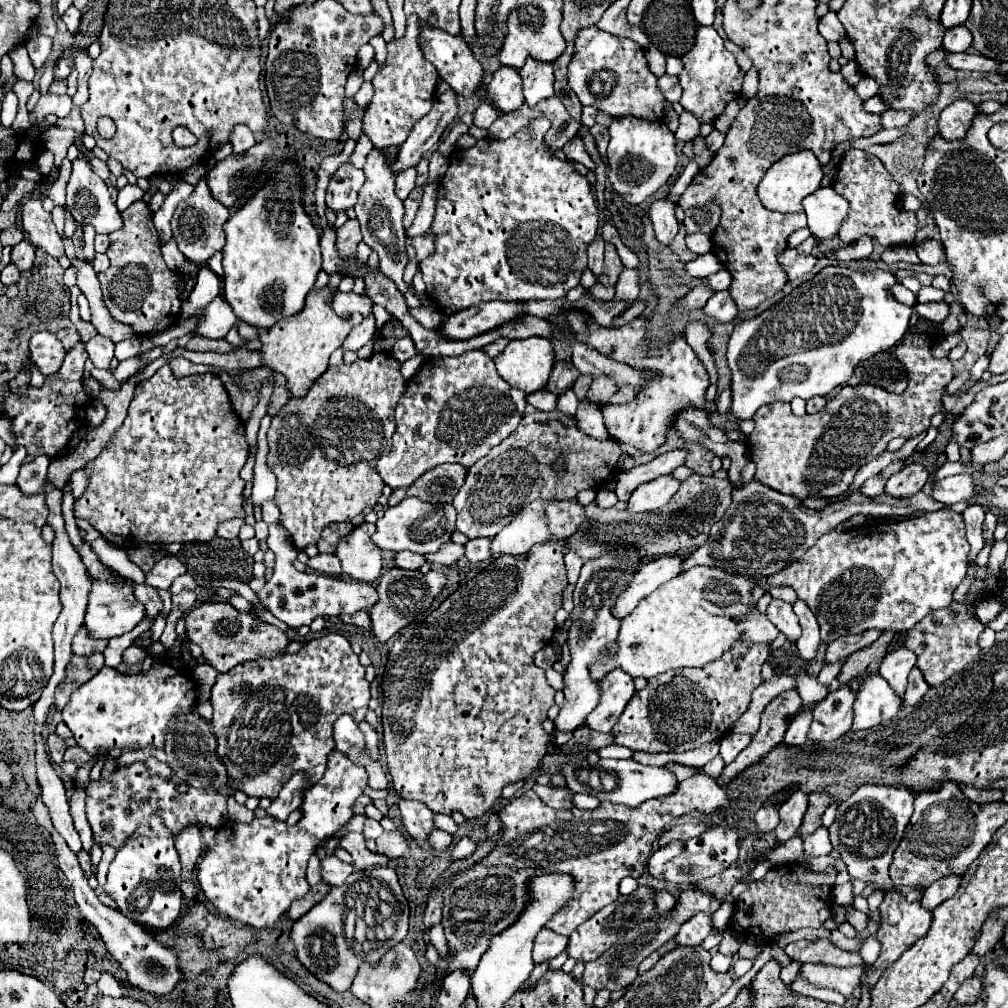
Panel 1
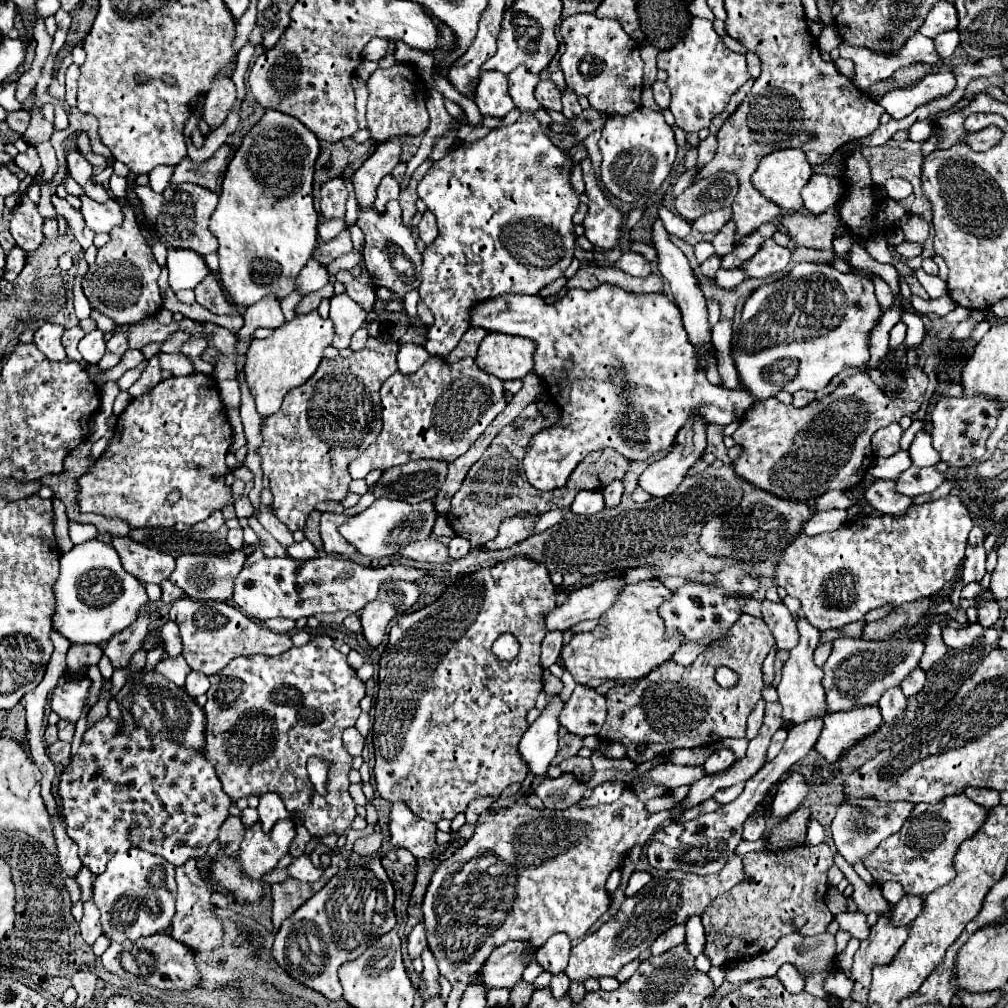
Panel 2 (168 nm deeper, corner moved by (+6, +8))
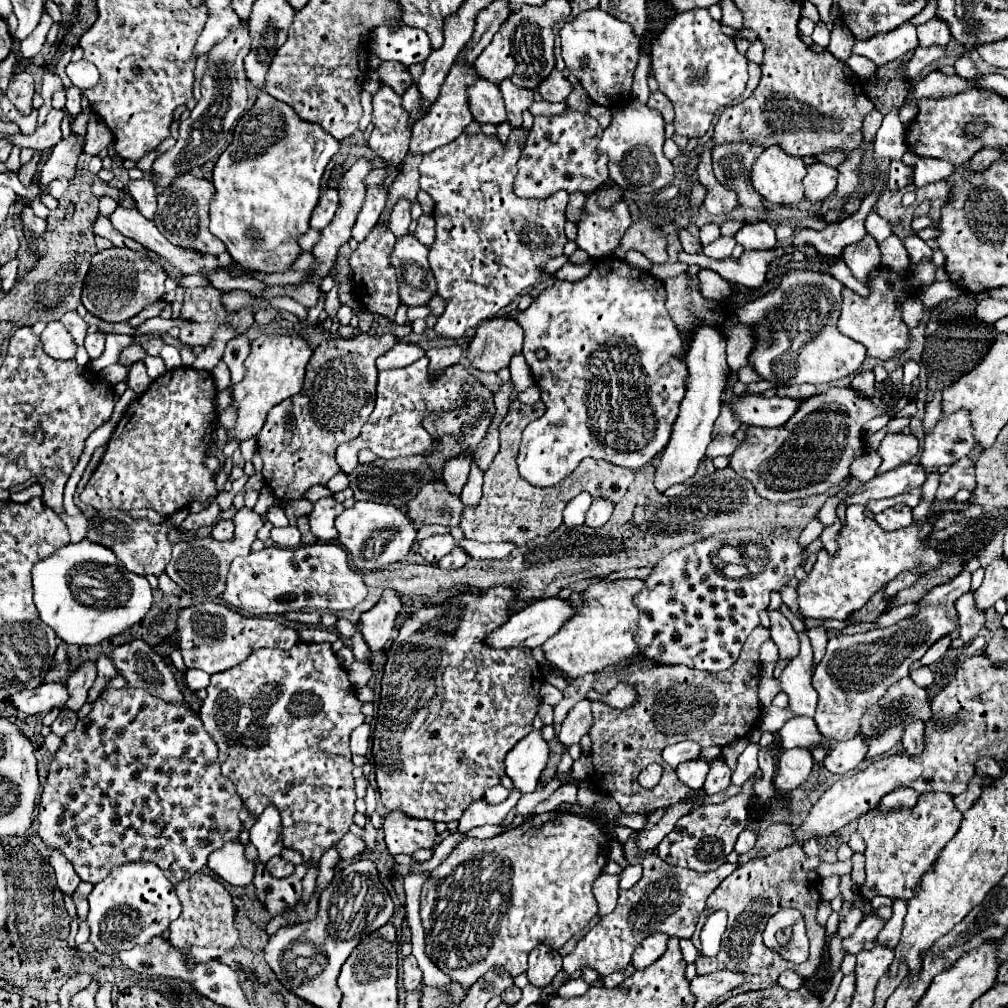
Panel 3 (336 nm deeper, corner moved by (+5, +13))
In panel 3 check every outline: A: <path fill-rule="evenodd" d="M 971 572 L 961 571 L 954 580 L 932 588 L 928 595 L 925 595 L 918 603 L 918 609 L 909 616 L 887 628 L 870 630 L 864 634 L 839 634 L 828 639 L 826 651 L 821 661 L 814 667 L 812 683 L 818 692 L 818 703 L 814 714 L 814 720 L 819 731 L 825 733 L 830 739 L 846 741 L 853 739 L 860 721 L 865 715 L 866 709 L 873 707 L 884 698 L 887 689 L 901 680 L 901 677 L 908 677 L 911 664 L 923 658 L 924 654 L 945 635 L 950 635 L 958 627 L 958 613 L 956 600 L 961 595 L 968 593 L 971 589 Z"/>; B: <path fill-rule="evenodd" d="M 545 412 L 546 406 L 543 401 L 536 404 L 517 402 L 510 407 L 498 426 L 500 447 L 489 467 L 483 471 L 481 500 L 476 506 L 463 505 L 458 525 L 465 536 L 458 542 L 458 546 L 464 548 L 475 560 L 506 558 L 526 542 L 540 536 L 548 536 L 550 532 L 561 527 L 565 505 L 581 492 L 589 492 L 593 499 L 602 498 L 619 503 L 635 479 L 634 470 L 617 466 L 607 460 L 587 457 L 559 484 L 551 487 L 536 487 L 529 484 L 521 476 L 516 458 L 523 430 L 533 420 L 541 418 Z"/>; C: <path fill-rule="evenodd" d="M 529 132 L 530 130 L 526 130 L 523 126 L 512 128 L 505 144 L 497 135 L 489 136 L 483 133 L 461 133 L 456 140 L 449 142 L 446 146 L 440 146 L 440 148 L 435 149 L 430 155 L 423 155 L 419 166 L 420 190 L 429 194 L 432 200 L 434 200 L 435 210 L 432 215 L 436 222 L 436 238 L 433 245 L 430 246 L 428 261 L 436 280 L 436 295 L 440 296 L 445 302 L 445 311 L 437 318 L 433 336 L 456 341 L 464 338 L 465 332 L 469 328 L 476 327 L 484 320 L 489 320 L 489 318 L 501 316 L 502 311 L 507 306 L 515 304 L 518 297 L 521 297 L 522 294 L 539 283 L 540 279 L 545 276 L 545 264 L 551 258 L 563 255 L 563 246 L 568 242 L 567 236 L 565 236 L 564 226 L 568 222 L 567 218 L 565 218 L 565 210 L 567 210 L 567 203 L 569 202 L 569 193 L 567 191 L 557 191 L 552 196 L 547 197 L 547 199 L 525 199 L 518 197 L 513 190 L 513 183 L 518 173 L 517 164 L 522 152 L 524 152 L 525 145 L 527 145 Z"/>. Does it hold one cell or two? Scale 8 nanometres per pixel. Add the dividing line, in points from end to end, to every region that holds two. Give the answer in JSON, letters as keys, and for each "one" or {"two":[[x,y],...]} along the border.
{"A":"one","B":{"two":[[464,538],[484,542],[509,540],[518,546]]},"C":"one"}

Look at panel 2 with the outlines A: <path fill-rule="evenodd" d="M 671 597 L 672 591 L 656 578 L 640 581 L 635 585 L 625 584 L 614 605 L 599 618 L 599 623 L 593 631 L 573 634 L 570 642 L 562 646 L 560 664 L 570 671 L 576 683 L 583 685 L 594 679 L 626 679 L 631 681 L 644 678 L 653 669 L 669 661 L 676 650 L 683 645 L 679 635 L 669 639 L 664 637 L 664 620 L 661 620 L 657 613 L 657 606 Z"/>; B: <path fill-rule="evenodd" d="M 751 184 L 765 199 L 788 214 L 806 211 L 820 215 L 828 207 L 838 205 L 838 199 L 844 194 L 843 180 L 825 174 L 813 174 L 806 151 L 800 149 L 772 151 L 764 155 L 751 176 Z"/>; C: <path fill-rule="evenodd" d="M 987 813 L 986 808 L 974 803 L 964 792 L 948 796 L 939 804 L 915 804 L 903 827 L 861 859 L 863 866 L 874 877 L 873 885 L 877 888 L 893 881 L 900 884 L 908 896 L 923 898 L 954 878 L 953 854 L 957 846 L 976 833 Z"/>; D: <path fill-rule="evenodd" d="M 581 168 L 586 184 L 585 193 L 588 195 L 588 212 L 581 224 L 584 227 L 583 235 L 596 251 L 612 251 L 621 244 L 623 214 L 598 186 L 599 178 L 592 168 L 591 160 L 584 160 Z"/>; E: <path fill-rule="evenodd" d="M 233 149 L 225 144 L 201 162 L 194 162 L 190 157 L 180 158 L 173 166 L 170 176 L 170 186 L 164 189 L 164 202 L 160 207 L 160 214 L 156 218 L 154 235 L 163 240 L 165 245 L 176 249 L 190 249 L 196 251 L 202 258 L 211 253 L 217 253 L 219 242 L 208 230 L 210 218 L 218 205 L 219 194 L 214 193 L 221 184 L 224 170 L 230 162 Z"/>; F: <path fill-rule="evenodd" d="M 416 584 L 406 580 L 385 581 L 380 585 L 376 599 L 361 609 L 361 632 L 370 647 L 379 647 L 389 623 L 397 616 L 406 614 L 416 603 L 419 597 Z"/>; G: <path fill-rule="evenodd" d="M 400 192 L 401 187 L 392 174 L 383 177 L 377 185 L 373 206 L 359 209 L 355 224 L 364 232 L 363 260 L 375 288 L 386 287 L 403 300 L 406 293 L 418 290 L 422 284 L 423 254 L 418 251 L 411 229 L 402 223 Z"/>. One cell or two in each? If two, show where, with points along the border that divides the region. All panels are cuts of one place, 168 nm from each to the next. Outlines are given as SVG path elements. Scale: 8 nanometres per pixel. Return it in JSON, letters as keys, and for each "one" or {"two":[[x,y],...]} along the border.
{"A":"one","B":{"two":[[812,173],[800,192],[804,210]]},"C":"one","D":"one","E":{"two":[[170,184],[185,181],[194,182],[201,186],[206,186],[213,191]]},"F":"one","G":{"two":[[397,200],[392,199],[385,206],[383,212],[377,212],[373,206]]}}

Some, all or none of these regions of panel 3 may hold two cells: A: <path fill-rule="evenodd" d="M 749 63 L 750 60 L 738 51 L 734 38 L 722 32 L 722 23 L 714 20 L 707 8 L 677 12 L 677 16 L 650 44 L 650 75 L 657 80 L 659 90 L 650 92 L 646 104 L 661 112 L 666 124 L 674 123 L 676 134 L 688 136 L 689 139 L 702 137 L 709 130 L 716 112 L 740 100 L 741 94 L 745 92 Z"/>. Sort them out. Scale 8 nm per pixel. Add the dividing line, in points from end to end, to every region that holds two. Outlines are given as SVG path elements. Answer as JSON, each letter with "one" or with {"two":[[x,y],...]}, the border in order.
{"A":{"two":[[659,90],[672,104],[674,122]]}}

